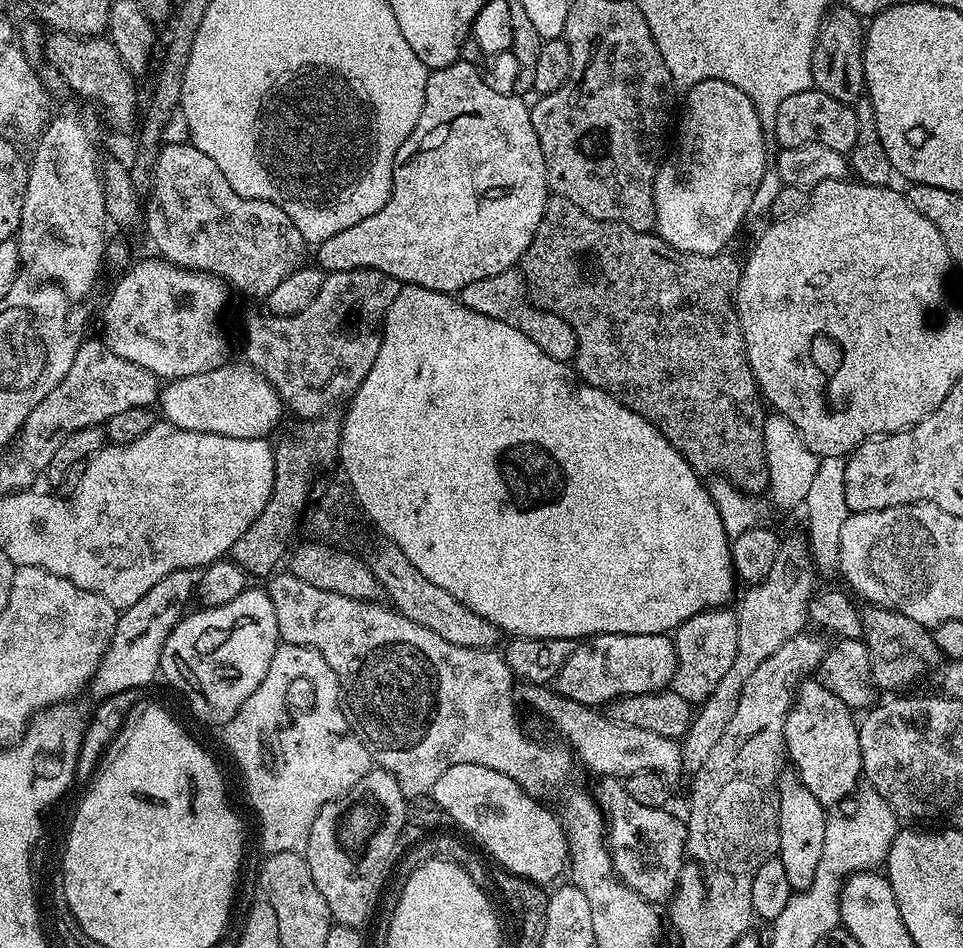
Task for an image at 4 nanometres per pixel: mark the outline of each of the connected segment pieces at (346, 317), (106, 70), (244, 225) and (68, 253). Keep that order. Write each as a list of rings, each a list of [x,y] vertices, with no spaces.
[[[373,268],[327,273],[317,296],[300,313],[273,316],[271,312],[261,310],[252,312],[245,318],[243,359],[272,383],[273,390],[280,395],[291,415],[293,412],[300,420],[323,416],[329,410],[335,409],[332,407],[340,399],[343,401],[355,392],[366,374],[370,374],[370,366],[374,366],[374,358],[378,358],[384,316],[394,298],[398,298],[401,287],[399,280]]]
[[[53,31],[46,40],[48,60],[64,75],[69,86],[80,96],[100,100],[104,107],[104,118],[116,132],[128,132],[137,127],[136,80],[133,69],[122,62],[122,58],[103,35],[73,36],[70,32]]]
[[[191,142],[165,143],[161,145],[160,152],[156,156],[155,166],[152,172],[150,184],[150,198],[146,200],[144,206],[144,227],[155,246],[157,252],[165,260],[176,264],[181,268],[189,268],[192,271],[200,271],[210,273],[219,277],[226,284],[230,285],[235,291],[236,289],[260,300],[267,299],[267,296],[274,292],[275,287],[279,285],[292,272],[295,272],[303,265],[304,254],[308,250],[308,243],[302,238],[302,234],[298,231],[298,226],[294,225],[293,219],[281,207],[275,206],[272,202],[266,202],[264,199],[243,198],[236,190],[231,189],[230,182],[224,177],[222,170],[215,165],[215,161],[202,153],[193,146]]]
[[[68,108],[51,117],[44,131],[35,141],[36,153],[30,156],[28,169],[28,189],[22,202],[22,218],[18,243],[21,261],[33,272],[40,282],[55,282],[63,288],[66,295],[73,298],[84,296],[96,284],[96,274],[106,256],[104,227],[110,221],[106,214],[104,201],[104,181],[100,178],[102,155],[96,149],[96,128],[88,121],[84,112]]]

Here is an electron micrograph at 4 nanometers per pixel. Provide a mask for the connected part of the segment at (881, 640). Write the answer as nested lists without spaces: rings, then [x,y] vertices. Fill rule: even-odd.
[[[868,606],[862,612],[864,618],[863,642],[870,654],[870,670],[872,683],[877,689],[896,688],[892,690],[908,690],[915,680],[927,674],[928,668],[939,669],[942,657],[934,642],[931,631],[925,625],[914,622],[914,618],[906,618],[906,614],[898,614],[889,608]]]

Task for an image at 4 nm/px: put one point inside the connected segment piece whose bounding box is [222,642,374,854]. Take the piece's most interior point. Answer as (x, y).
(296, 750)

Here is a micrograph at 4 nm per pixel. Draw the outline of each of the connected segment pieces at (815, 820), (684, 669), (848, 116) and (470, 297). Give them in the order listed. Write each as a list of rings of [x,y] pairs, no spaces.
[[[794,770],[781,771],[780,777],[776,779],[776,797],[778,798],[778,830],[780,831],[780,851],[778,853],[778,859],[782,862],[782,867],[786,870],[786,879],[790,881],[790,886],[793,890],[805,890],[811,886],[811,882],[814,880],[818,869],[818,862],[822,857],[822,846],[826,842],[826,826],[828,825],[829,817],[824,816],[826,812],[825,805],[818,802],[818,798],[814,798],[814,794],[810,794],[810,790],[806,790],[806,786],[802,782],[802,778]]]
[[[727,607],[710,608],[694,614],[674,629],[676,669],[670,688],[678,694],[678,698],[686,698],[690,705],[699,706],[706,698],[710,698],[710,694],[714,694],[714,686],[722,682],[726,670],[730,670],[734,663],[734,654],[738,654],[736,612],[728,611]]]
[[[815,87],[805,92],[790,94],[782,106],[776,111],[776,127],[774,129],[777,145],[780,148],[797,148],[803,144],[830,146],[830,150],[851,153],[854,142],[858,138],[858,118],[855,107],[838,102],[838,98],[830,98],[830,94],[817,92]]]
[[[516,268],[502,270],[502,274],[494,274],[490,278],[482,278],[478,282],[470,282],[458,294],[466,307],[478,314],[486,314],[490,318],[498,318],[498,322],[506,322],[506,326],[514,326],[514,330],[522,330],[534,346],[539,346],[550,358],[572,362],[576,359],[576,336],[572,328],[558,314],[547,312],[536,307],[528,297],[524,276]]]

